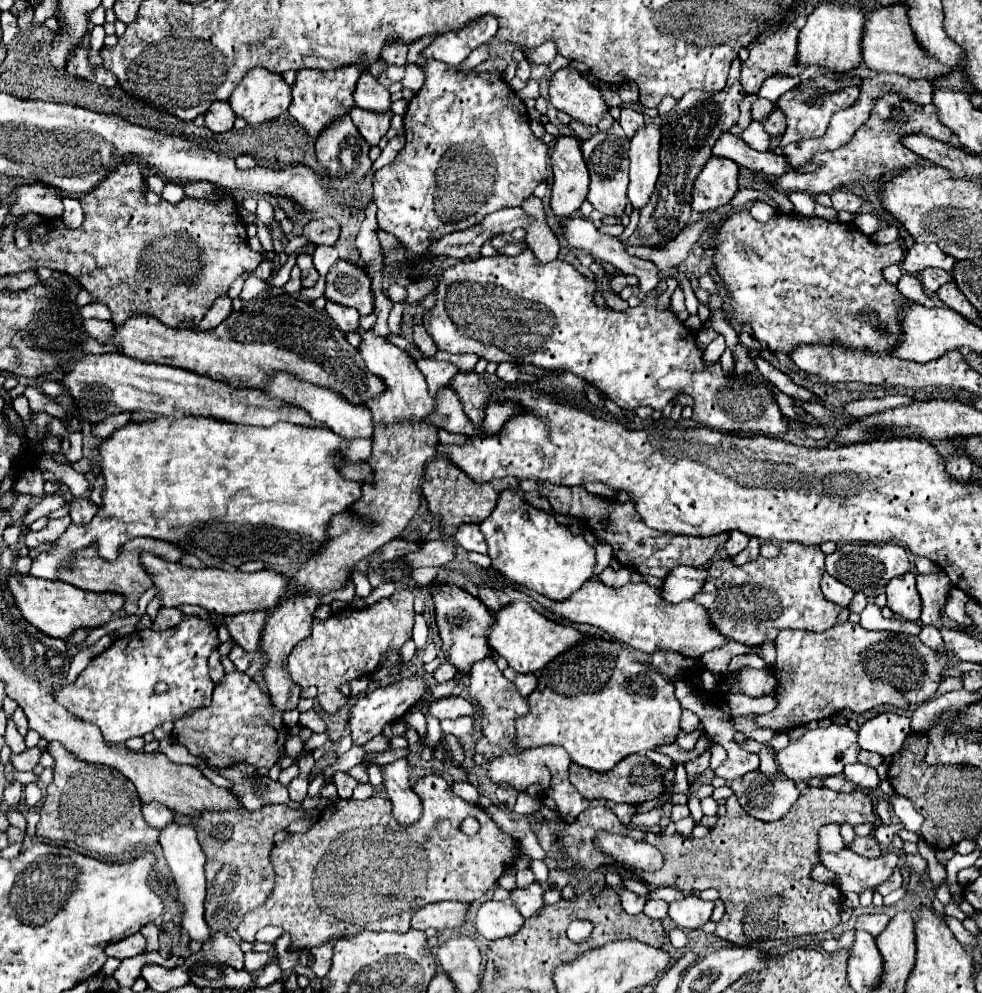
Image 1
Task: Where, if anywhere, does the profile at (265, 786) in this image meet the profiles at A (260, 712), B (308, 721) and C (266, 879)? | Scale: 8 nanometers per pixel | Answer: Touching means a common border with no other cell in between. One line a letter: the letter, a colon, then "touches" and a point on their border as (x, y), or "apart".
A: touches (238, 762)
B: apart
C: touches (262, 806)

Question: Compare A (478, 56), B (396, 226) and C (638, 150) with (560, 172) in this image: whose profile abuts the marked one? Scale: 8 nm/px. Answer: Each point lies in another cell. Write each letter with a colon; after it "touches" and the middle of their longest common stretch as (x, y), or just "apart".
A: apart
B: touches (549, 158)
C: apart

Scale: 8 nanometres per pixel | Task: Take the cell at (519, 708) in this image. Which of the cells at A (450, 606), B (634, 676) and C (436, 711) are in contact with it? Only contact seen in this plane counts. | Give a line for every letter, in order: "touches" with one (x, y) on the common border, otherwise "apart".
A: touches (476, 662)
B: touches (515, 721)
C: touches (473, 702)

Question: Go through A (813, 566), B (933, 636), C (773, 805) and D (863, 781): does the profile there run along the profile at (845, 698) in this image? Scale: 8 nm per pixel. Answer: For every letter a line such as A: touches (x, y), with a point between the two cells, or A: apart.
A: touches (803, 629)
B: touches (928, 645)
C: apart
D: apart

